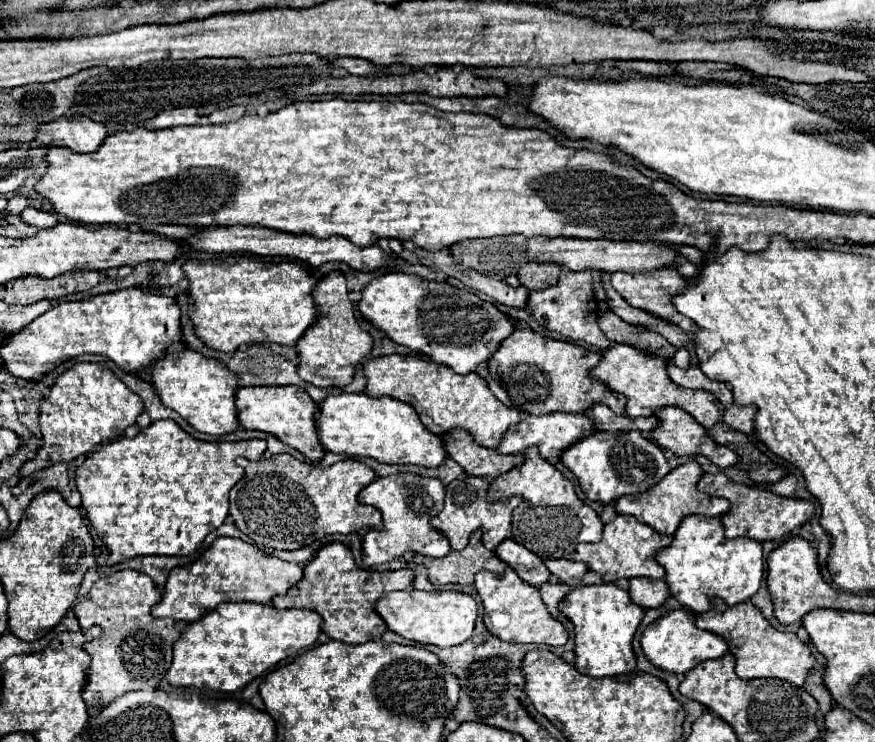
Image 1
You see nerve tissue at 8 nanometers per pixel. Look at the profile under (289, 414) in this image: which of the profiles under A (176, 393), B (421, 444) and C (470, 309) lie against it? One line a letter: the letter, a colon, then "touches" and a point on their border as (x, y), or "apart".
A: touches (236, 408)
B: touches (317, 428)
C: apart

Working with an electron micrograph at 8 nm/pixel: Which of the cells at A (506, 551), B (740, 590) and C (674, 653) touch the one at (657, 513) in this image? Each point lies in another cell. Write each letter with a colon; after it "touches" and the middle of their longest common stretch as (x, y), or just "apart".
A: apart
B: touches (694, 514)
C: apart

